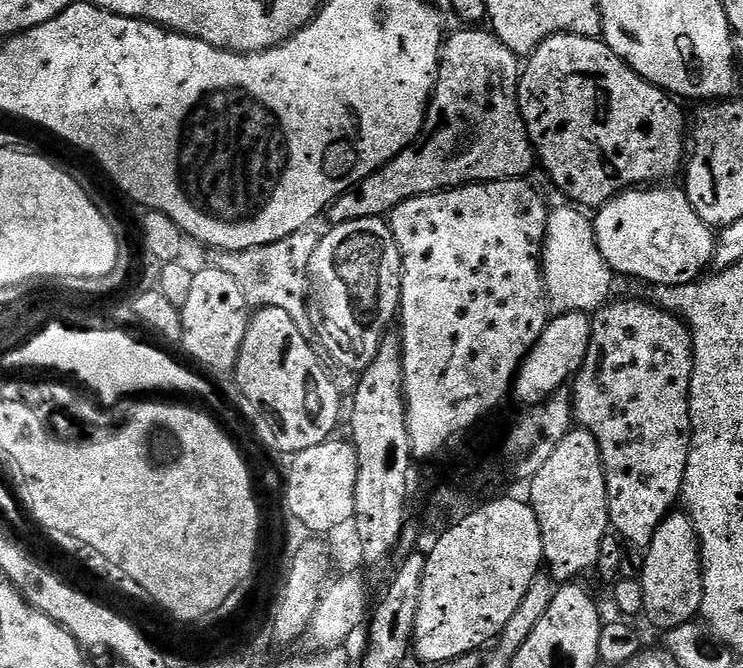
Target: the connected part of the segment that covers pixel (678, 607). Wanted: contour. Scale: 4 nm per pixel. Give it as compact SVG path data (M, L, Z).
M676 510L658 526L654 542L650 542L645 551L645 568L639 581L644 591L644 616L654 627L661 630L677 628L693 623L700 616L704 560L700 556L700 539L691 516Z

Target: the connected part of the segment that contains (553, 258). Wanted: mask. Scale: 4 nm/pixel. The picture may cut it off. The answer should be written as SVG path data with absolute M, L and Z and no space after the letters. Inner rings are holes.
M576 206L553 207L548 214L548 237L544 239L542 267L549 305L557 313L595 313L613 299L611 266L602 258L596 241L596 225L587 211Z

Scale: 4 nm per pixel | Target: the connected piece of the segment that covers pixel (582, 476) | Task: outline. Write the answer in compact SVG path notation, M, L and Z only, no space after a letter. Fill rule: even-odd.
M579 426L573 427L566 438L558 442L558 450L550 454L542 470L532 476L527 488L526 499L542 530L544 564L551 579L579 581L583 572L591 573L595 569L598 550L602 550L602 542L610 534L606 474L594 434Z

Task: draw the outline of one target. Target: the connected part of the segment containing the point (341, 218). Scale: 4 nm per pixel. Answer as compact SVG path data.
M464 26L461 32L456 32L447 37L444 42L444 51L440 61L440 77L436 79L436 91L432 93L432 100L428 103L428 118L424 122L424 131L406 150L402 150L392 161L384 165L374 174L370 174L362 183L350 189L346 194L342 194L333 204L328 205L326 209L326 220L329 225L341 224L342 222L354 222L358 218L381 218L387 217L402 202L406 202L415 196L429 196L431 192L439 192L449 188L459 188L467 183L482 184L490 180L518 180L527 177L528 171L532 167L537 167L538 157L536 150L532 146L532 140L528 136L526 130L526 122L520 113L520 99L518 98L518 90L520 89L520 73L522 71L521 57L516 55L514 50L510 50L510 46L506 46L496 37L495 32L485 30L480 26Z

